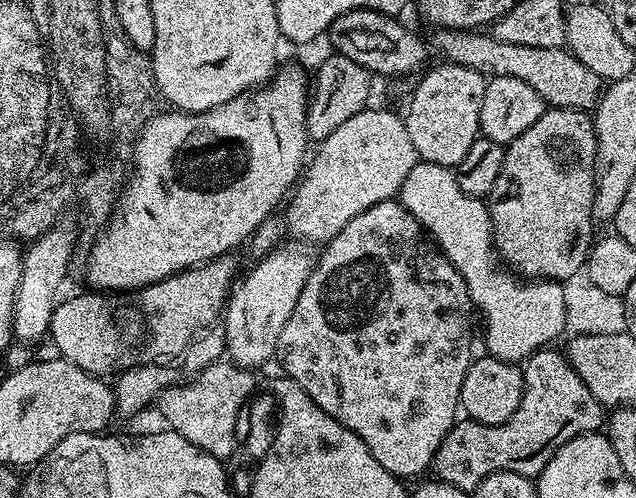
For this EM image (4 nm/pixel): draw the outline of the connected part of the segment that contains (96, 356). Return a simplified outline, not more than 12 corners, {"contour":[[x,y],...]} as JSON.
{"contour":[[232,255],[139,290],[148,338],[124,342],[96,291],[61,300],[50,338],[97,375],[171,362],[217,324]]}

